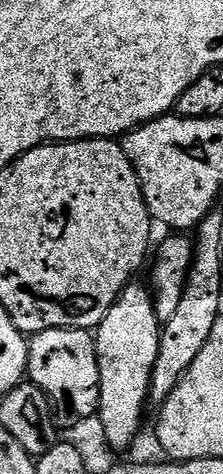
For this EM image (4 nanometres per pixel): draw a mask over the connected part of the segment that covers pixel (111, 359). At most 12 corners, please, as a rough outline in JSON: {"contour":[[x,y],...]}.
{"contour":[[134,281],[95,328],[105,439],[141,431],[163,324]]}

